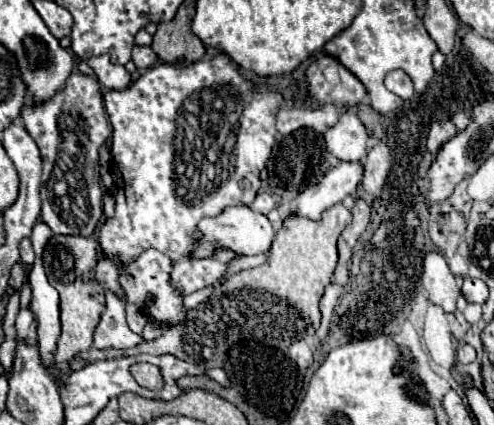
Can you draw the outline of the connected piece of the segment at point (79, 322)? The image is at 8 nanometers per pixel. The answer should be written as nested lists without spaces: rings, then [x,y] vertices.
[[[51,236],[43,250],[43,268],[49,284],[59,292],[61,310],[61,336],[53,352],[55,362],[67,362],[77,352],[89,350],[93,344],[93,330],[103,312],[103,288],[95,280],[97,266],[97,240],[83,236]]]

